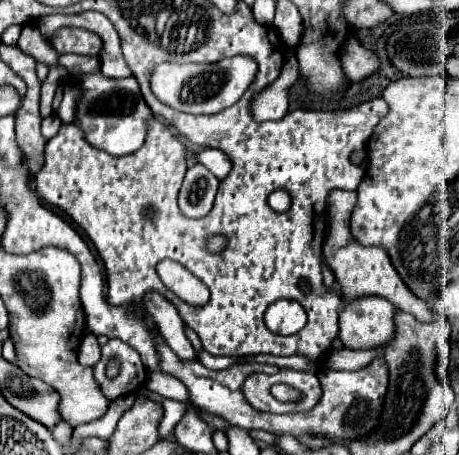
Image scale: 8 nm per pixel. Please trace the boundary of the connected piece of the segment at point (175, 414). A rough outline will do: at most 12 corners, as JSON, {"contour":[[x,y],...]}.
{"contour":[[150,395],[162,403],[164,419],[160,421],[160,435],[166,437],[186,413],[186,405]]}

